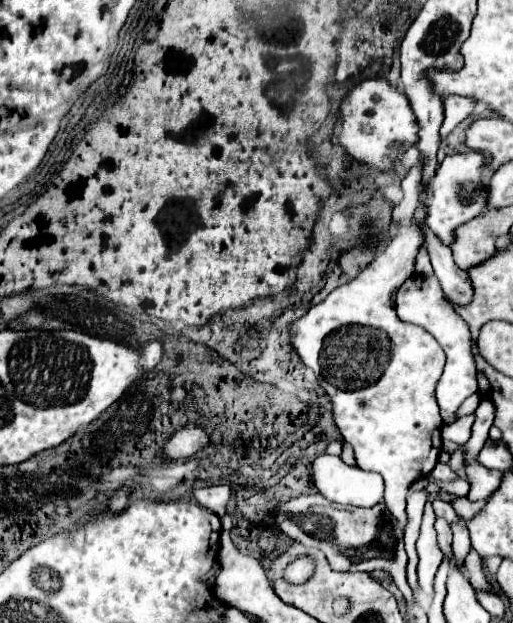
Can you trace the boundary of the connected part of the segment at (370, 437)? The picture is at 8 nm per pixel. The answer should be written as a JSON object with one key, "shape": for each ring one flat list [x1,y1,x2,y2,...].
{"shape":[[419,205,419,209,411,219,411,225,401,225,383,253,379,253,355,279,331,291,325,301,313,305,307,311,307,315,303,315,291,325,293,347,297,349,305,365,311,367,317,375,321,375,319,385,327,391,327,397,331,401,331,411,343,439,355,449,357,465,365,471,375,471,383,477,387,509,403,525,407,523,407,515,405,515,407,487,413,481,427,477,437,465,441,453,441,427,443,427,439,405,435,399,435,385,443,373,445,353,437,345,435,337,429,335,425,329,401,321,393,305,393,297,399,285,403,285,403,281,413,275,415,257,419,253,419,247,423,245,421,221,425,221,425,217,427,217,427,209,425,205]]}

